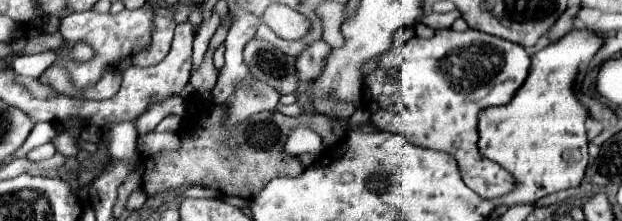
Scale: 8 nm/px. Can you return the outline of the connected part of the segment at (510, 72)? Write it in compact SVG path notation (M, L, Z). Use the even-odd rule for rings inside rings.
M440 29L432 39L412 37L400 49L394 49L388 55L384 55L380 69L368 75L364 81L362 107L370 113L372 123L380 131L392 131L402 135L412 145L420 145L426 149L436 149L452 155L458 161L464 183L480 197L492 199L512 191L514 181L506 169L486 159L478 151L478 115L488 107L508 105L516 95L516 91L520 89L520 85L524 85L528 77L528 69L530 69L530 55L526 53L524 47L512 41L504 41L500 37L492 37L486 33L476 33L472 29L464 33L456 33L452 29ZM392 67L399 69L396 79L390 79L388 75L388 69Z

